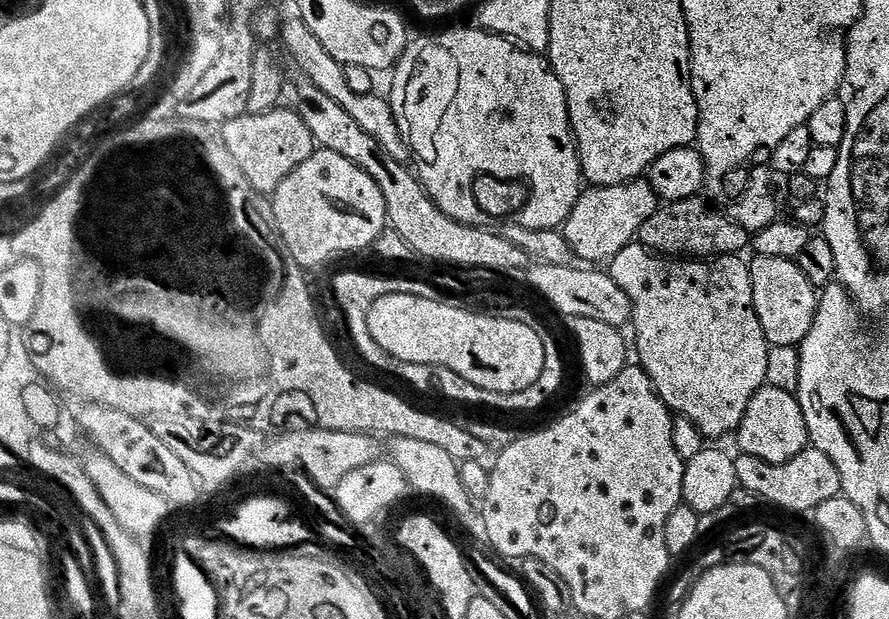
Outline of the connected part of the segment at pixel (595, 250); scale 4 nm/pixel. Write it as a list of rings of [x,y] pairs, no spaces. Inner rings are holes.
[[[641,178],[629,184],[618,186],[588,186],[581,191],[574,210],[562,225],[566,242],[572,247],[572,255],[577,261],[588,266],[600,266],[611,262],[620,251],[639,237],[642,226],[650,214],[661,206],[661,199],[656,195],[651,183]]]

